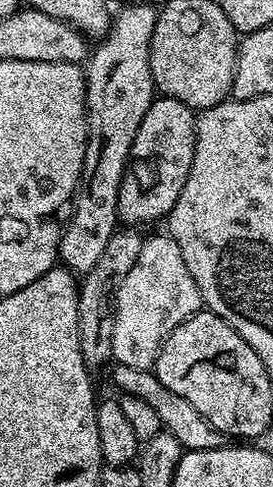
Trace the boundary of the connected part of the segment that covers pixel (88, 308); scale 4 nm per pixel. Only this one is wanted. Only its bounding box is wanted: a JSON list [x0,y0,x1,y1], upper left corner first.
[77,228,145,368]

